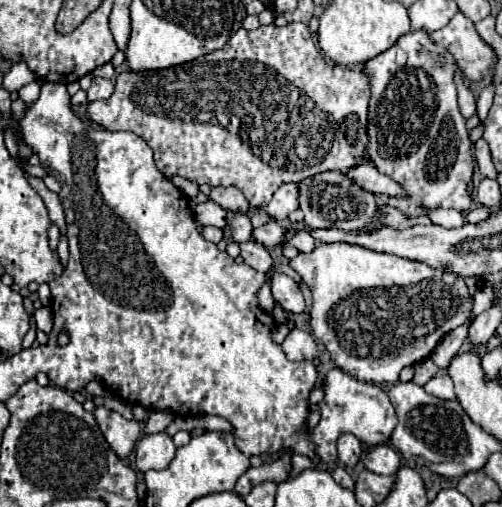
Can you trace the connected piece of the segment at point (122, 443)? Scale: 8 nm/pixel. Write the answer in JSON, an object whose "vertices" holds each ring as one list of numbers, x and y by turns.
{"vertices":[[99,405,95,411,95,421,101,427,109,447,121,457,125,459,131,449,135,447,139,435,141,435,141,427,137,421,127,421,123,415,119,415,117,411,111,411,103,405]]}

